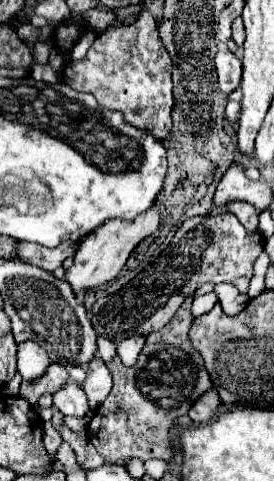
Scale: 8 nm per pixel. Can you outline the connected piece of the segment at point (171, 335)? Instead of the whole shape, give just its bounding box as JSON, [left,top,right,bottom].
[88,295,212,464]

